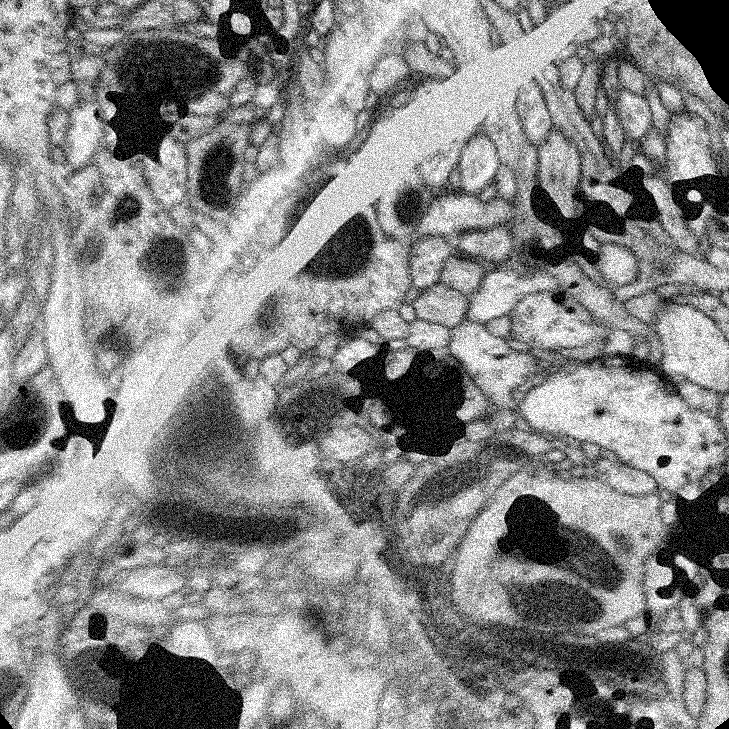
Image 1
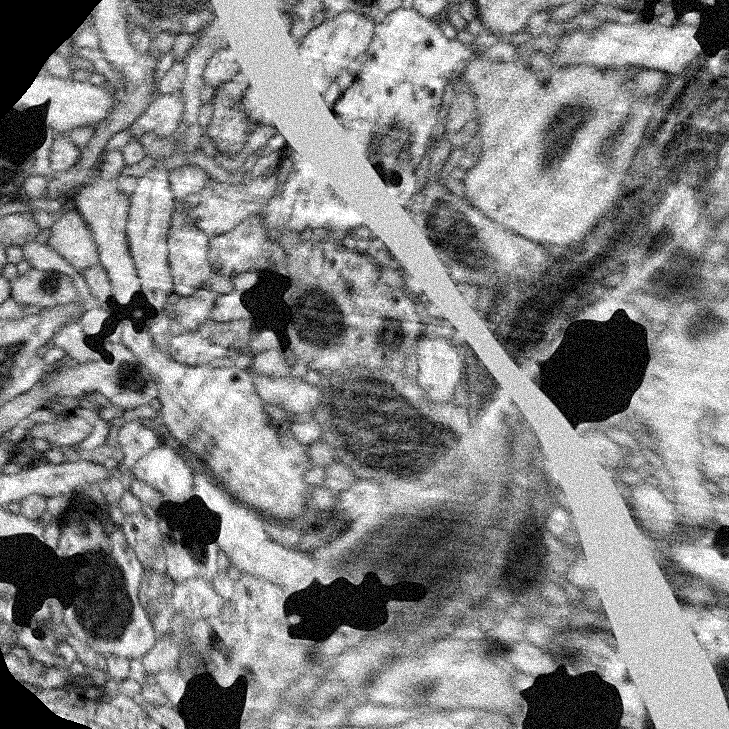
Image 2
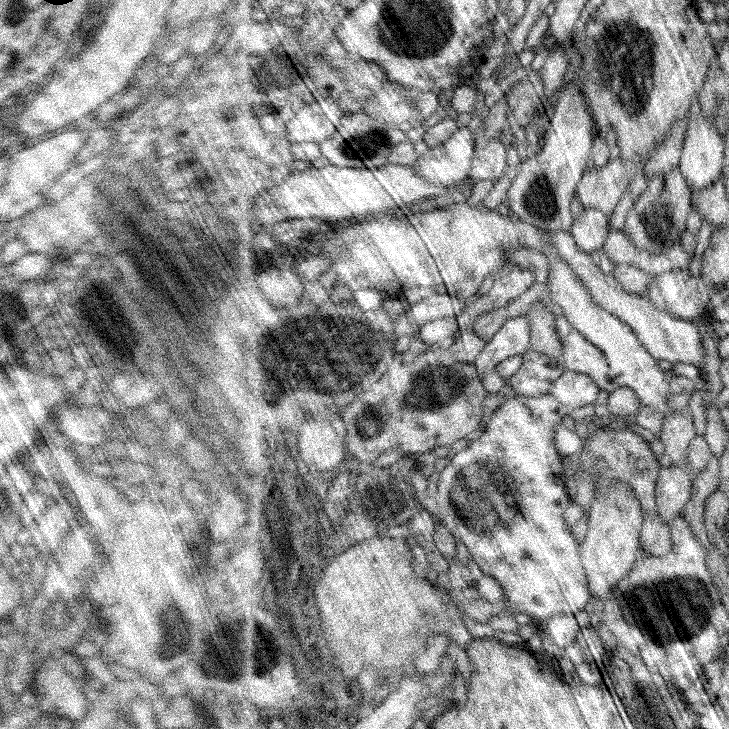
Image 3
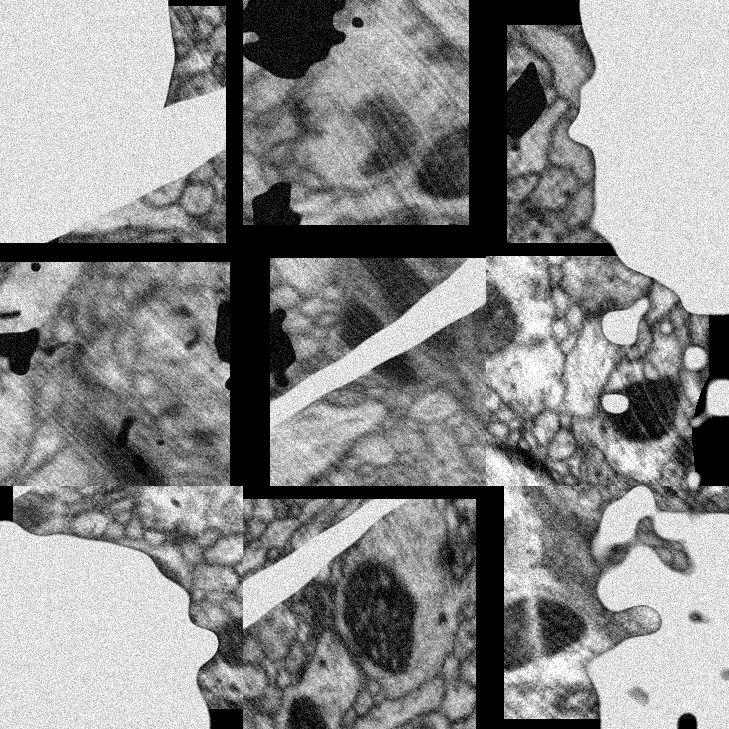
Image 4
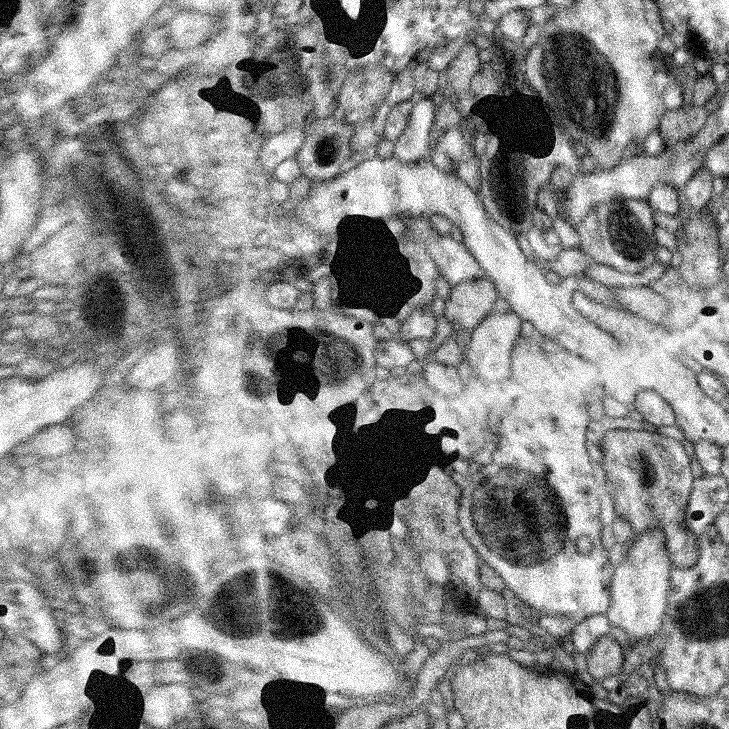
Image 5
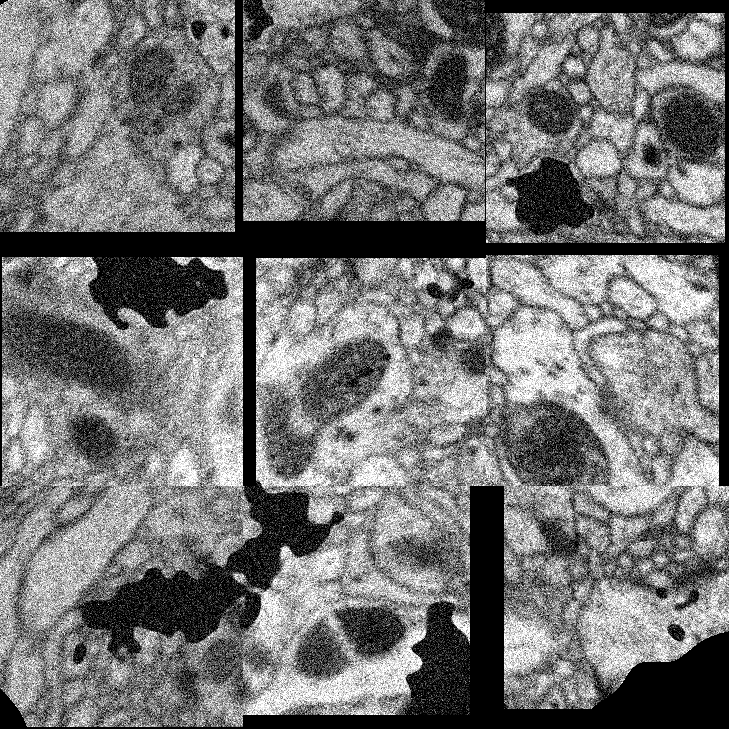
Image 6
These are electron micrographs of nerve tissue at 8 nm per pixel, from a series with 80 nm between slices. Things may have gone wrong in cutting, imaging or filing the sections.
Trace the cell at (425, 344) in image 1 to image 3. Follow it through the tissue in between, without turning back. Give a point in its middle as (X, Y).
(468, 348)

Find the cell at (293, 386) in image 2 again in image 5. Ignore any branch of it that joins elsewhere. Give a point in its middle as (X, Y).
(423, 325)

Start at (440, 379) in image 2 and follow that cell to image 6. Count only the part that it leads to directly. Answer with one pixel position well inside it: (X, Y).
(378, 481)

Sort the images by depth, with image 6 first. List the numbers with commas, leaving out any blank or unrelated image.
6, 5, 4, 3, 2, 1

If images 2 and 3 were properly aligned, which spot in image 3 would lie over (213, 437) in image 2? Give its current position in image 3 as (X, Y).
(434, 232)

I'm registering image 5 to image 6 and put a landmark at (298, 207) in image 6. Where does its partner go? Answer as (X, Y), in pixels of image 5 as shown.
(324, 247)

